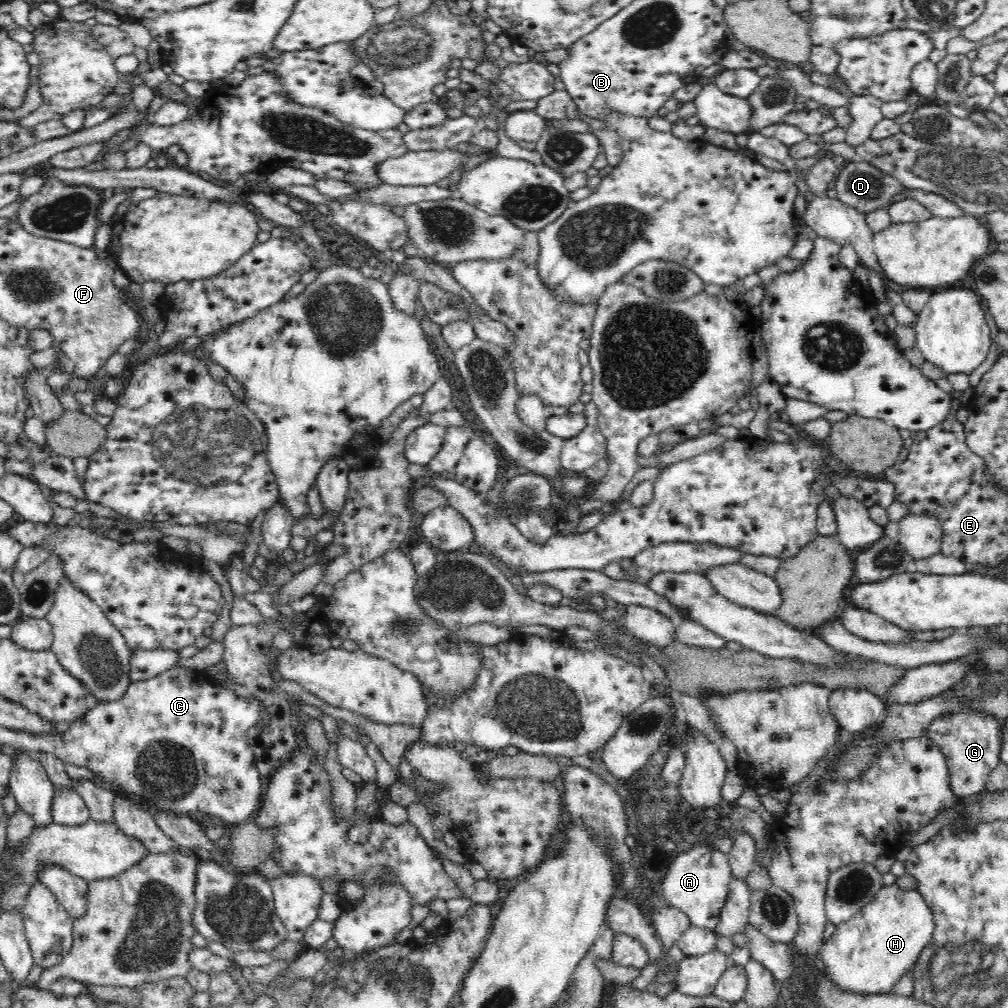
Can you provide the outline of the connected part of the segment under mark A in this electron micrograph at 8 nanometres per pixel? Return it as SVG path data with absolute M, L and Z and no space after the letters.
M702 843L680 853L669 866L662 881L665 900L670 907L680 909L689 917L691 926L715 930L720 920L722 906L730 892L733 874L727 855L710 843Z

